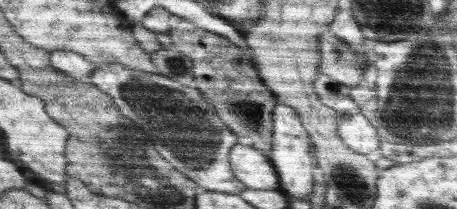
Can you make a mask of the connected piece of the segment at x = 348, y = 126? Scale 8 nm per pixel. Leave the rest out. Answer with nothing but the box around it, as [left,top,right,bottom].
[337,111,381,155]

